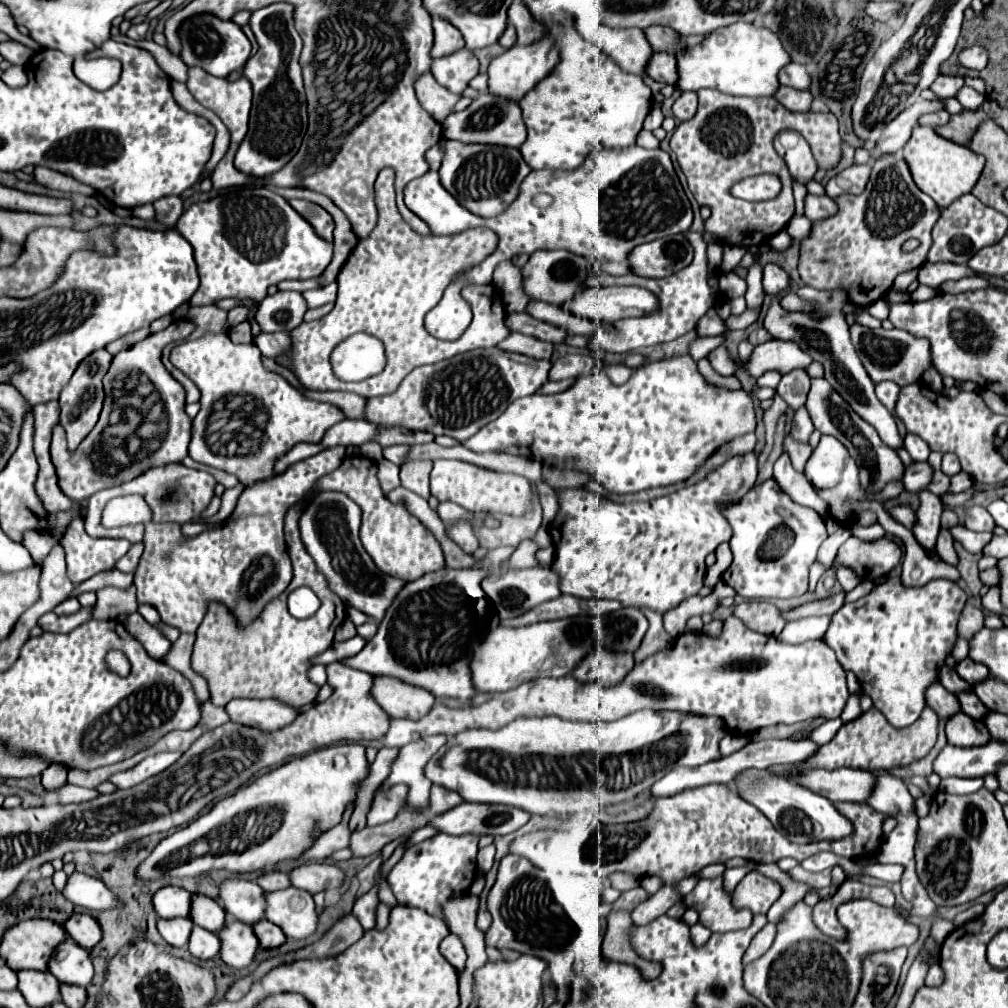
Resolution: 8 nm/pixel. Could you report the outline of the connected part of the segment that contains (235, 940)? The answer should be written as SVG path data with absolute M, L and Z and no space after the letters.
M228 921L216 933L220 939L220 959L236 969L244 969L252 963L258 949L258 939L250 925L240 921Z

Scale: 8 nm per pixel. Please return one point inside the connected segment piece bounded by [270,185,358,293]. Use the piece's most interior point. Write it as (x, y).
(344, 239)

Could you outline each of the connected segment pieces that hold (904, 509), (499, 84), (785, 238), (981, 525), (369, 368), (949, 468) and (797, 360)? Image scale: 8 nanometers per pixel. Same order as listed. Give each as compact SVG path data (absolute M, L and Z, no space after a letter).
M900 505L900 507L894 507L892 511L890 511L890 515L896 519L896 521L900 521L904 527L908 527L908 529L912 529L912 523L916 521L914 517L914 511L908 507L908 505Z
M548 35L528 47L514 45L510 51L492 59L488 67L488 93L502 95L508 101L520 101L532 87L536 87L540 79L544 79L552 71L556 61L558 61L558 51L554 47L554 41Z
M782 230L772 237L770 240L770 246L777 251L784 251L789 247L789 243L792 243L794 239L786 233L786 231Z
M980 505L964 507L962 523L964 523L966 529L972 529L972 531L992 531L992 529L994 529L992 517L990 517L988 511L986 511L984 507L980 507Z
M356 333L335 347L330 362L338 379L364 381L384 369L384 345L368 333Z
M946 453L946 455L942 457L942 473L944 473L944 475L948 475L948 477L952 477L952 475L960 473L960 463L958 463L956 455Z
M770 339L754 347L750 359L746 361L746 371L758 379L766 371L778 371L786 375L794 369L804 369L810 363L812 359L808 359L808 355L794 341Z

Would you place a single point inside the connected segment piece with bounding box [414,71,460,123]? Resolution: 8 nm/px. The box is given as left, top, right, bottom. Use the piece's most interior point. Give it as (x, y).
(438, 101)

